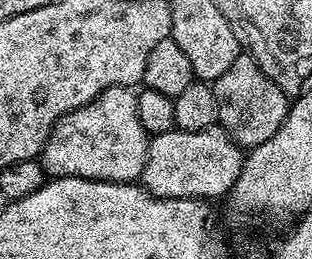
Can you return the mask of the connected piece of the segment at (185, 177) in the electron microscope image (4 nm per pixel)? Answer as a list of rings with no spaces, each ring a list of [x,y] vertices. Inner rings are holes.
[[[221,126],[207,131],[179,131],[153,136],[148,161],[142,170],[141,186],[158,199],[205,199],[214,201],[217,195],[229,196],[244,160],[243,148],[234,142]]]

